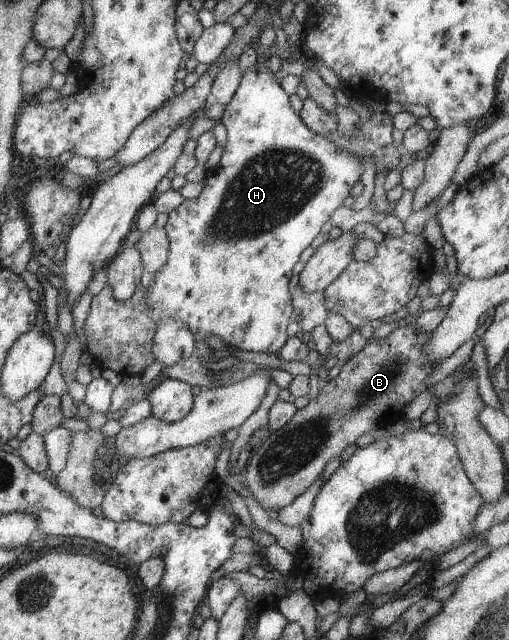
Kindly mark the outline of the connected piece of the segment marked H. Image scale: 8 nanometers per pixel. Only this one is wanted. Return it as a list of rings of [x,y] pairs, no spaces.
[[[259,48],[259,56],[257,63],[253,67],[249,67],[247,72],[241,78],[239,87],[231,100],[225,106],[220,123],[227,130],[227,143],[225,143],[219,164],[212,168],[203,180],[203,191],[199,193],[199,197],[195,199],[183,200],[183,203],[168,213],[168,221],[164,226],[166,234],[170,238],[170,251],[167,263],[163,267],[161,273],[148,288],[143,289],[147,303],[150,304],[153,318],[158,320],[175,319],[186,323],[187,327],[194,332],[199,341],[211,335],[221,337],[227,347],[237,350],[259,351],[259,353],[275,353],[286,345],[289,339],[287,335],[287,325],[293,313],[293,305],[291,305],[291,291],[289,291],[289,279],[291,279],[291,271],[295,267],[295,263],[299,261],[299,255],[303,253],[303,249],[307,249],[311,245],[311,241],[319,235],[319,229],[325,221],[330,221],[331,215],[340,207],[347,197],[351,194],[353,185],[361,179],[364,172],[362,160],[355,155],[351,155],[349,151],[345,151],[343,147],[339,147],[334,140],[330,140],[328,136],[319,135],[311,131],[301,118],[298,112],[291,107],[289,96],[283,91],[282,84],[275,79],[275,75],[265,67],[266,60],[275,53],[273,50]]]

